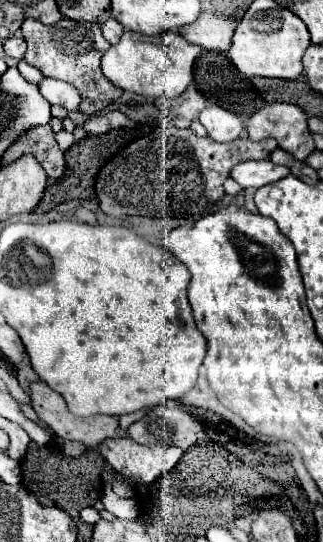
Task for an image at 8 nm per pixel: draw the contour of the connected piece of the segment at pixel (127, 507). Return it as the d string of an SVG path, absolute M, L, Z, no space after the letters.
M104 488L104 494L101 496L106 510L112 512L116 518L128 518L128 520L136 520L138 516L138 504L134 498L118 498L110 488Z

